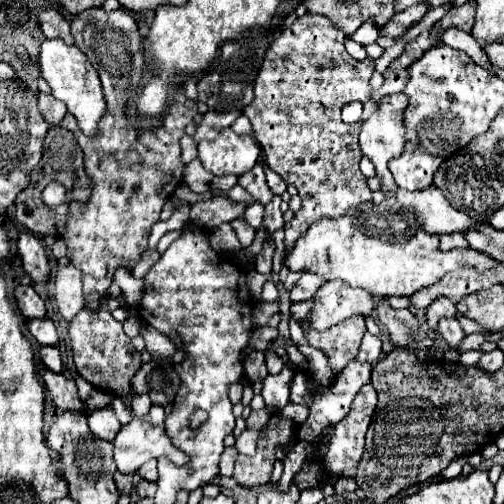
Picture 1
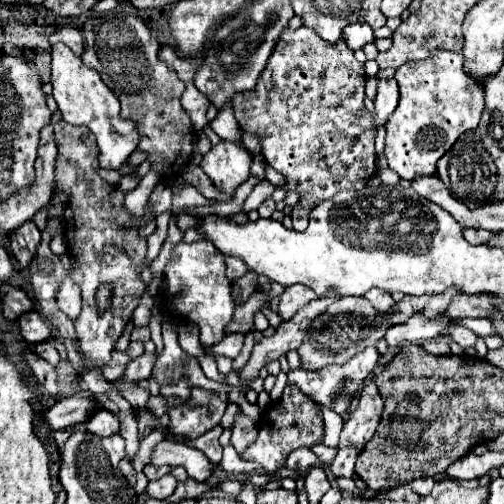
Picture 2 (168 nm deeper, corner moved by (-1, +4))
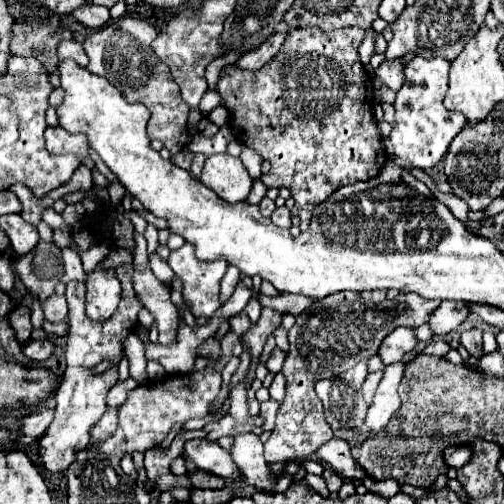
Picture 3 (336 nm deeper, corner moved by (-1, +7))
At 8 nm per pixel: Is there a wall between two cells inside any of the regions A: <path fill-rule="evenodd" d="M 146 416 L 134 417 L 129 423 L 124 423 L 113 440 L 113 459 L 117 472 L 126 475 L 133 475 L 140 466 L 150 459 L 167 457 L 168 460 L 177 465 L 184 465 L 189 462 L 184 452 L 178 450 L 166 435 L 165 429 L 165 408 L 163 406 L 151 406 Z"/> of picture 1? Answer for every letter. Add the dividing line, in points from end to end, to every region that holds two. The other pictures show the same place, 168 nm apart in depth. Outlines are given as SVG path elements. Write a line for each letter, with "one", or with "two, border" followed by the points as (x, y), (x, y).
A: one

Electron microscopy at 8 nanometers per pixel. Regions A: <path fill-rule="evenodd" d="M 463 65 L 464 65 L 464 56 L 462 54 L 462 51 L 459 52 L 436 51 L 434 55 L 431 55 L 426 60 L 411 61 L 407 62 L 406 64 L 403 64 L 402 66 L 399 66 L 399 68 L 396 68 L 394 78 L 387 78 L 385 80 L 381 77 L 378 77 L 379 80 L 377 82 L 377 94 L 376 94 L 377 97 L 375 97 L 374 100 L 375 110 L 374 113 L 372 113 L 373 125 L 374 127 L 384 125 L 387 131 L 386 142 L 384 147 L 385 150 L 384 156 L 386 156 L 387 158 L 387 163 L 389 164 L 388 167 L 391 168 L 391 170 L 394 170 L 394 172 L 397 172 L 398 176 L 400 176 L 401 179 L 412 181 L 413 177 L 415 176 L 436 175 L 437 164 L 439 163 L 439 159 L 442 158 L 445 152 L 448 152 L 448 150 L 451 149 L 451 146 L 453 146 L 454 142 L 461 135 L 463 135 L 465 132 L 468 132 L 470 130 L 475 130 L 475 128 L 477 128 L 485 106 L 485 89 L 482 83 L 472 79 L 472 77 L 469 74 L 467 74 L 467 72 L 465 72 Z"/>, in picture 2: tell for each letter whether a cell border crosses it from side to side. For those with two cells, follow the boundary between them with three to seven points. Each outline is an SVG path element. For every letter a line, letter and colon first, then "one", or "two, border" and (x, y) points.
A: two, border (394, 76), (399, 96), (397, 105), (386, 119), (385, 124)

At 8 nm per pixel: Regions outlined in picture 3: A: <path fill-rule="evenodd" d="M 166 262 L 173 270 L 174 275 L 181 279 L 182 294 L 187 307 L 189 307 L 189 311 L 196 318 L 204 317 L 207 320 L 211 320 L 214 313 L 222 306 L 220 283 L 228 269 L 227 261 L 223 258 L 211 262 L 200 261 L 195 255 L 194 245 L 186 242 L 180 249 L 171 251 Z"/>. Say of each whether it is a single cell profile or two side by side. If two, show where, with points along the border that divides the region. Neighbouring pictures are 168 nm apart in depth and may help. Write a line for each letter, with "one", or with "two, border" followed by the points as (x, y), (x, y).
A: one

